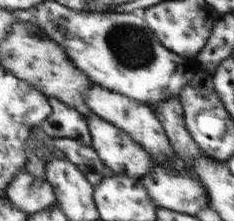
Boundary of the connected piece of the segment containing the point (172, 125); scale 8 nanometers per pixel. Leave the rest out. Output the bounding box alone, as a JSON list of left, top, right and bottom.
[153,95,205,160]

